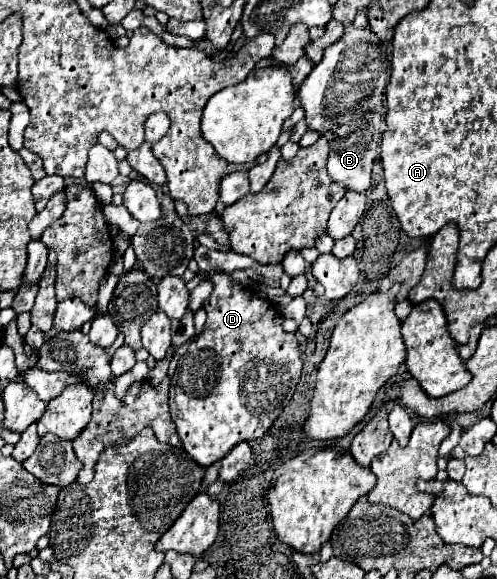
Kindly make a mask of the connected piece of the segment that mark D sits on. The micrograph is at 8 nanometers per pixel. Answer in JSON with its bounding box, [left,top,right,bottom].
[169,271,301,467]

